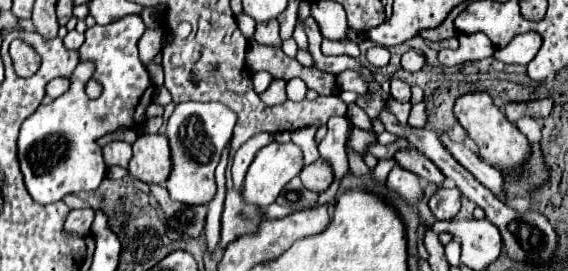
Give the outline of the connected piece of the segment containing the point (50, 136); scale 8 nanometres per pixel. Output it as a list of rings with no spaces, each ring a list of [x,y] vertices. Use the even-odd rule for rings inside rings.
[[[125,16],[107,26],[96,24],[88,28],[85,32],[85,42],[81,46],[81,60],[93,60],[95,66],[91,62],[79,62],[71,74],[69,90],[63,96],[59,96],[55,102],[51,102],[51,106],[41,104],[23,122],[19,132],[19,162],[21,162],[21,172],[25,176],[25,186],[37,204],[57,202],[63,196],[79,192],[79,190],[97,190],[107,170],[103,162],[101,146],[97,144],[97,140],[119,128],[133,128],[145,122],[147,106],[153,102],[155,86],[145,66],[141,64],[139,52],[137,52],[137,42],[143,32],[145,32],[145,24],[139,16]],[[91,76],[101,82],[102,92],[97,100],[91,100],[85,94],[85,84],[91,80]]]

